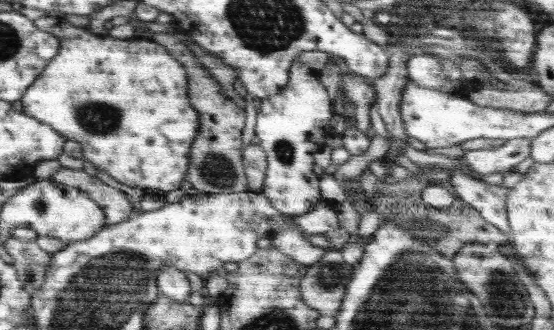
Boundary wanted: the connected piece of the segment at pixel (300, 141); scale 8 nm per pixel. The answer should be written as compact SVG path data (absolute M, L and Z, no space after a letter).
M294 60L289 68L288 84L280 95L262 99L262 108L256 115L256 137L260 139L259 146L264 149L267 157L267 172L261 193L272 203L274 208L285 215L300 216L310 212L323 202L319 189L319 178L313 172L314 152L318 152L326 146L326 138L336 136L330 126L330 119L334 115L330 111L328 92L322 83L316 78L320 71L304 66Z

